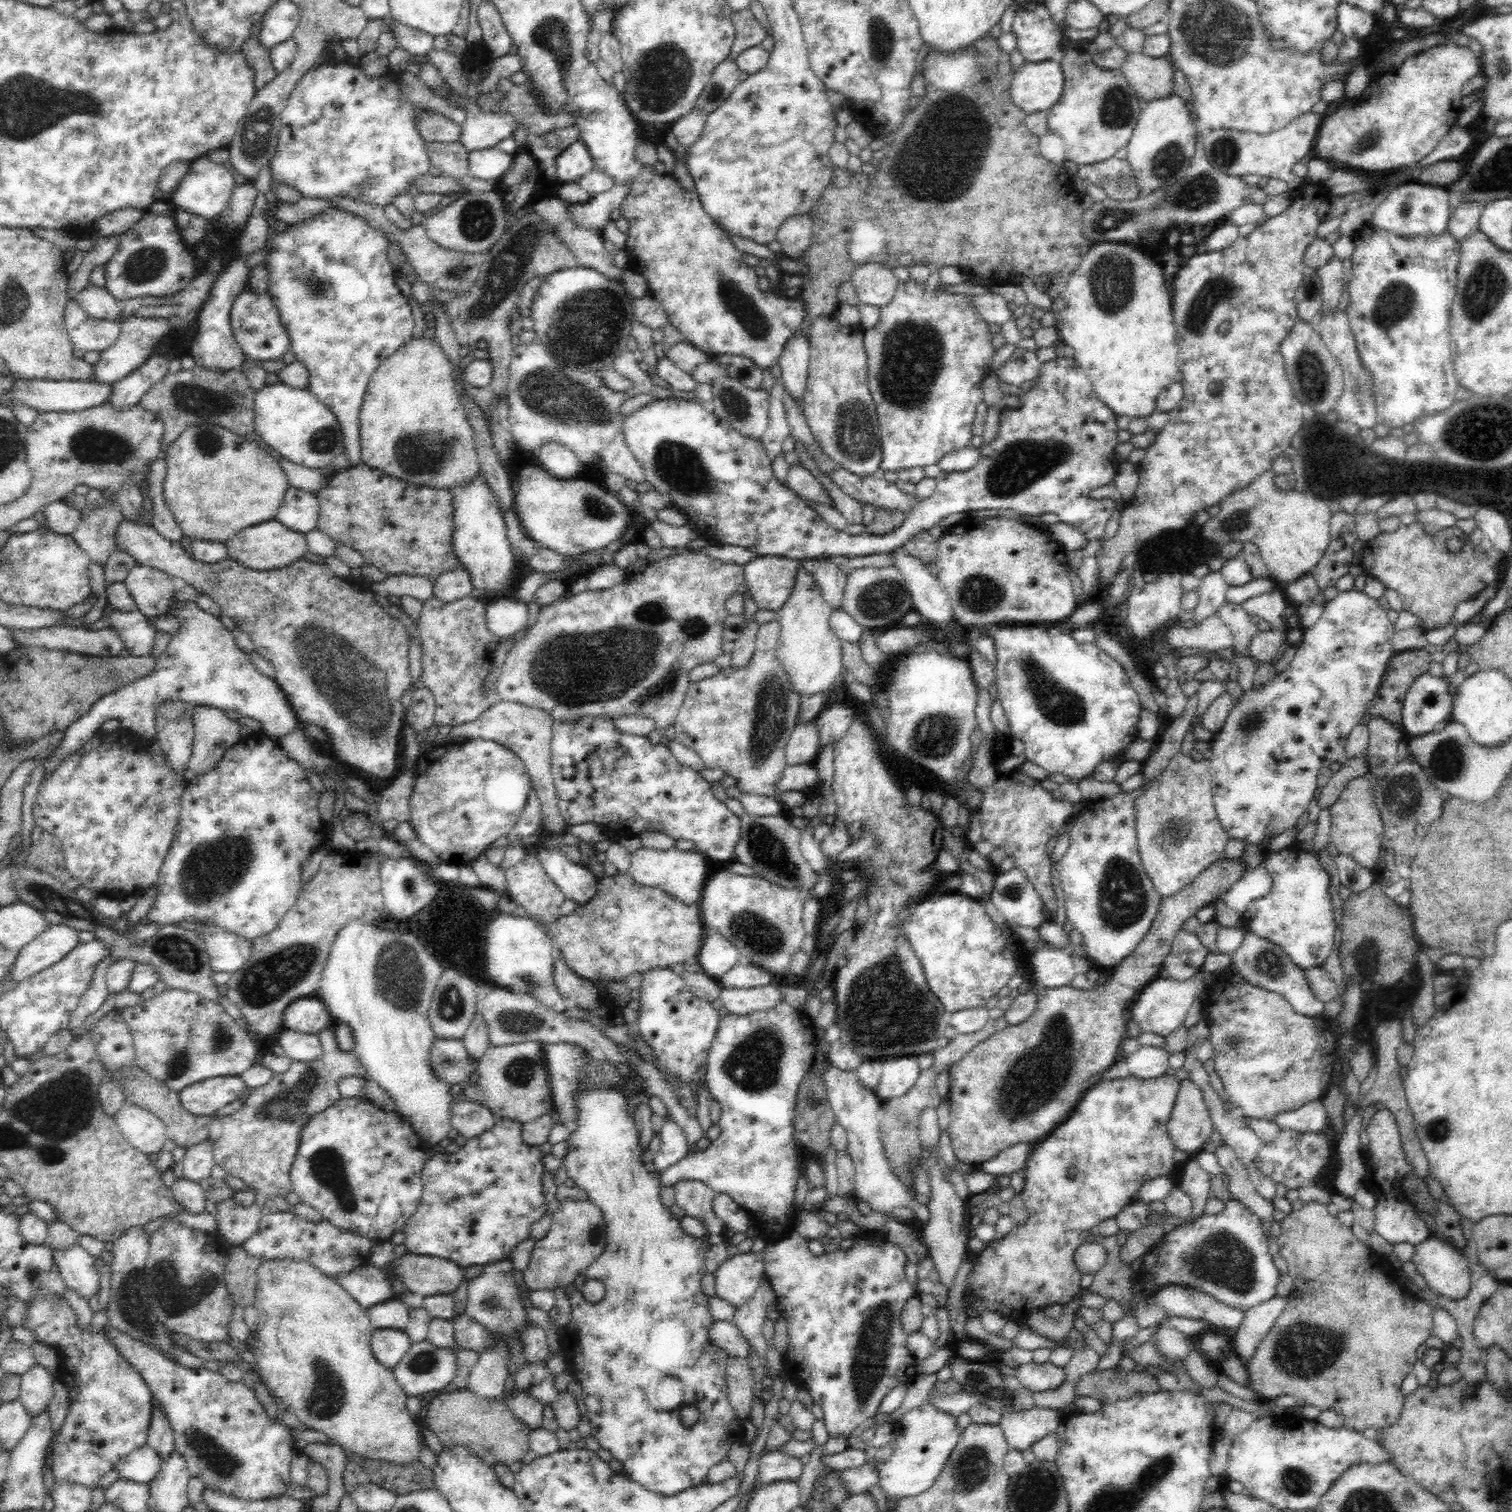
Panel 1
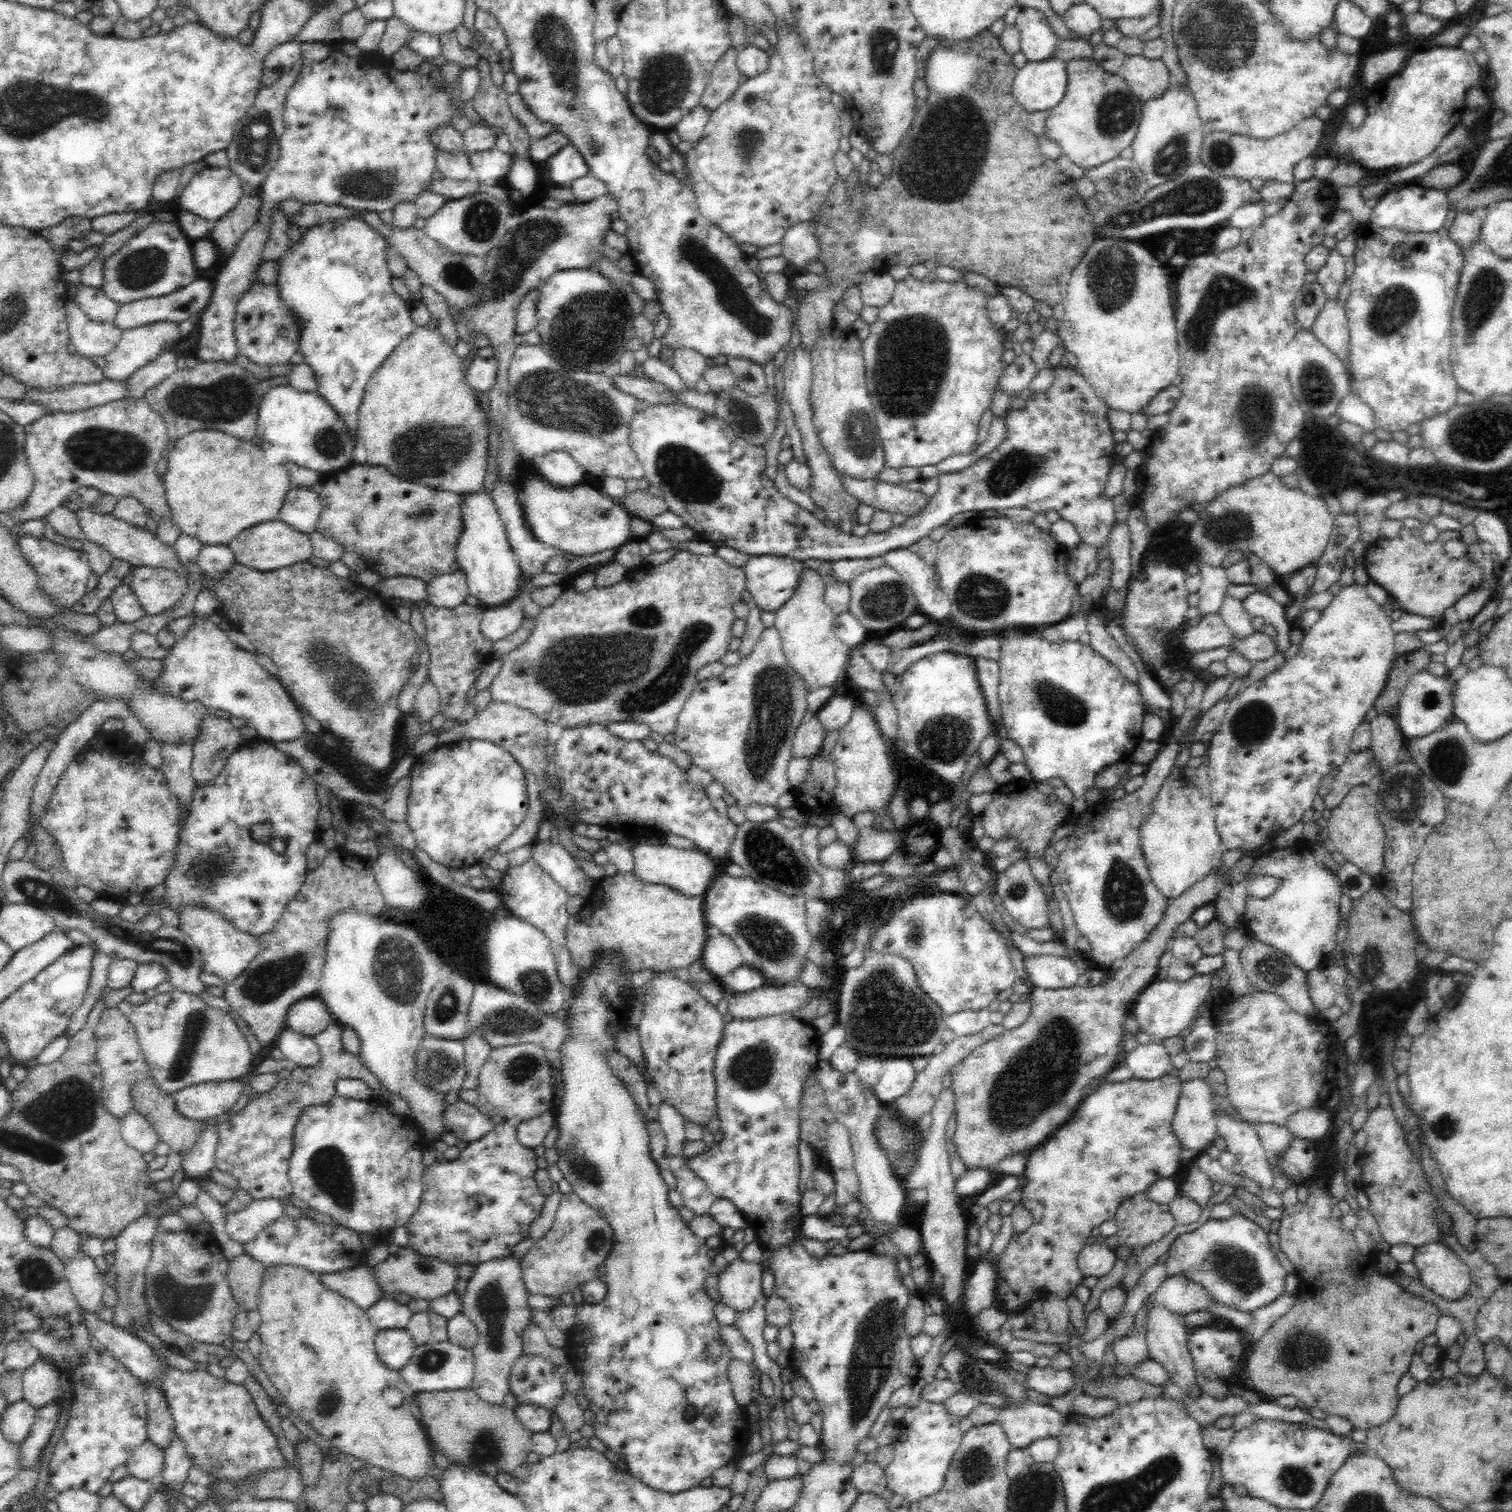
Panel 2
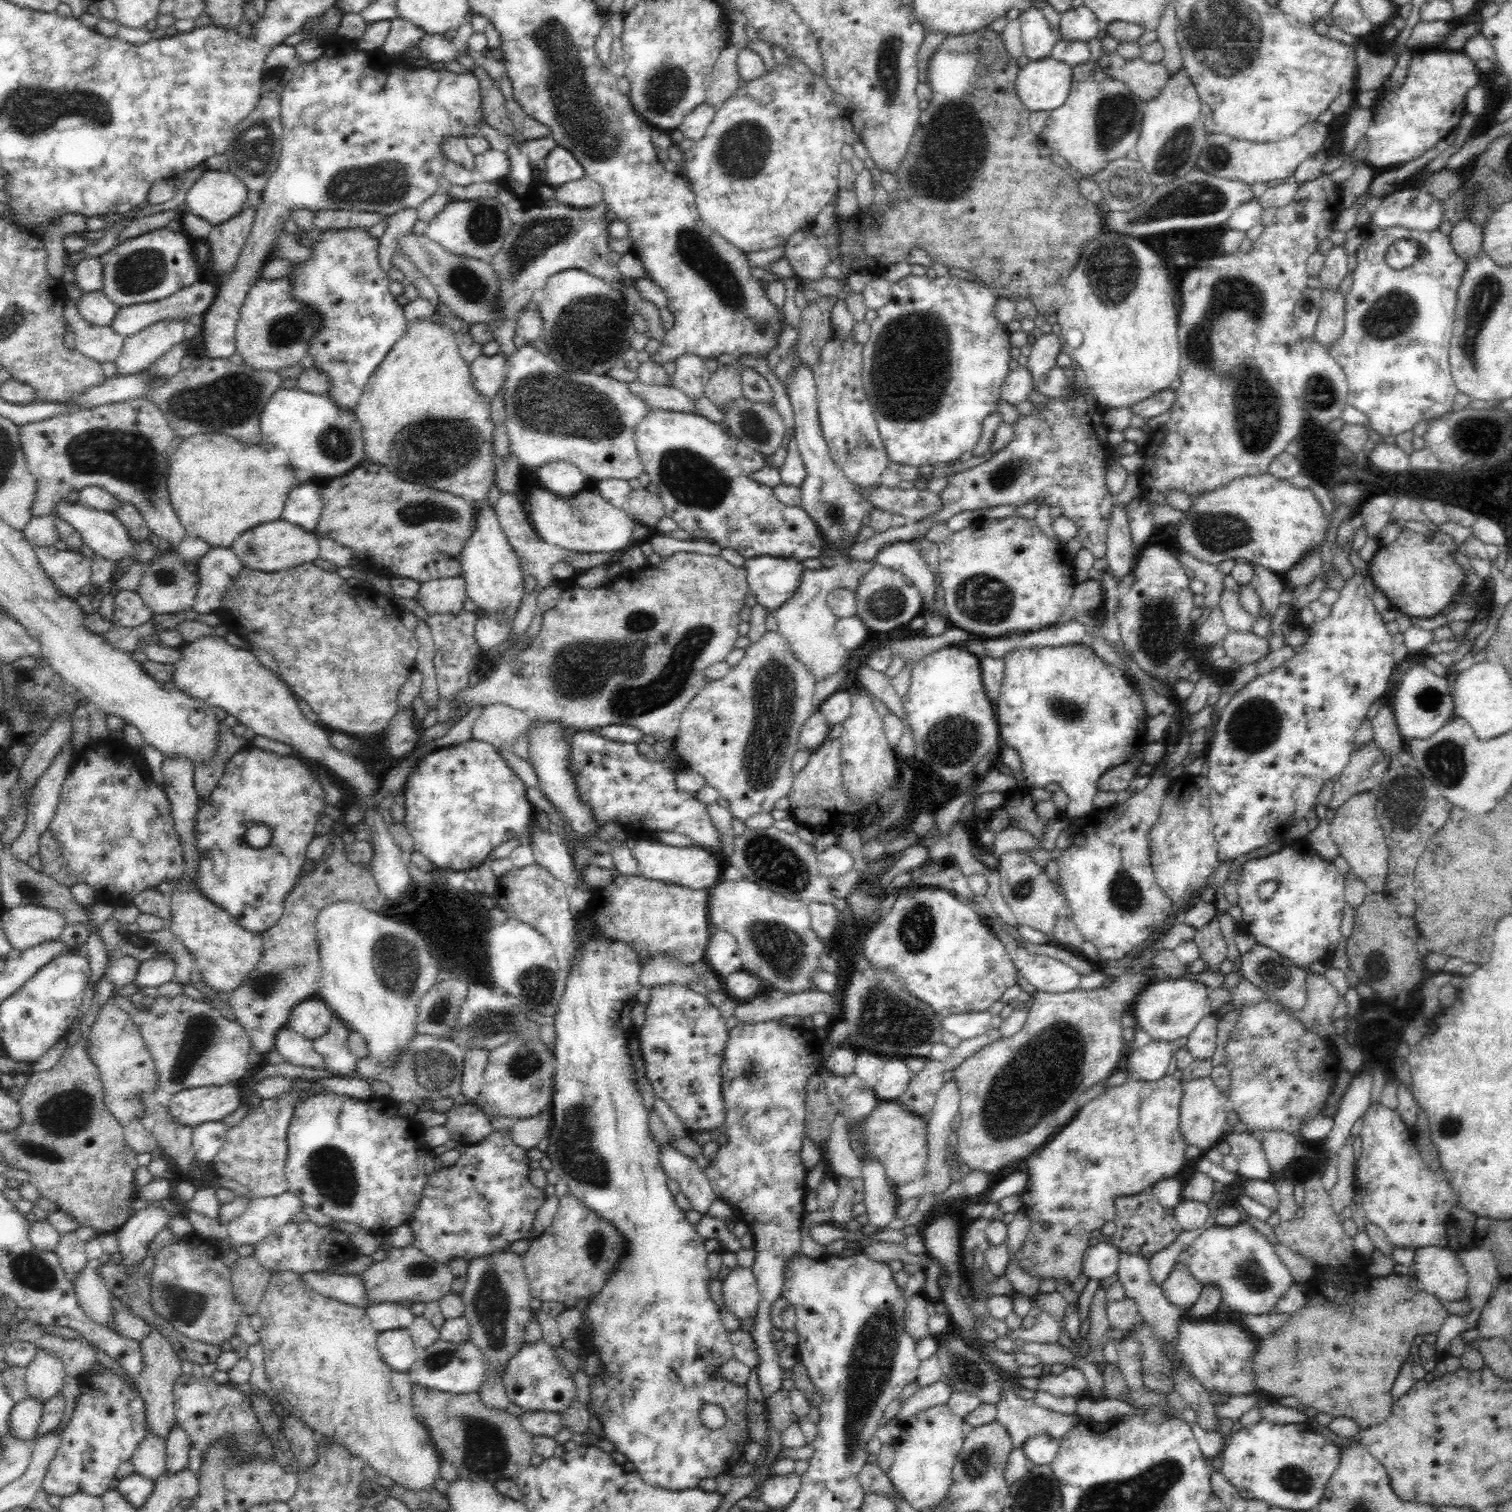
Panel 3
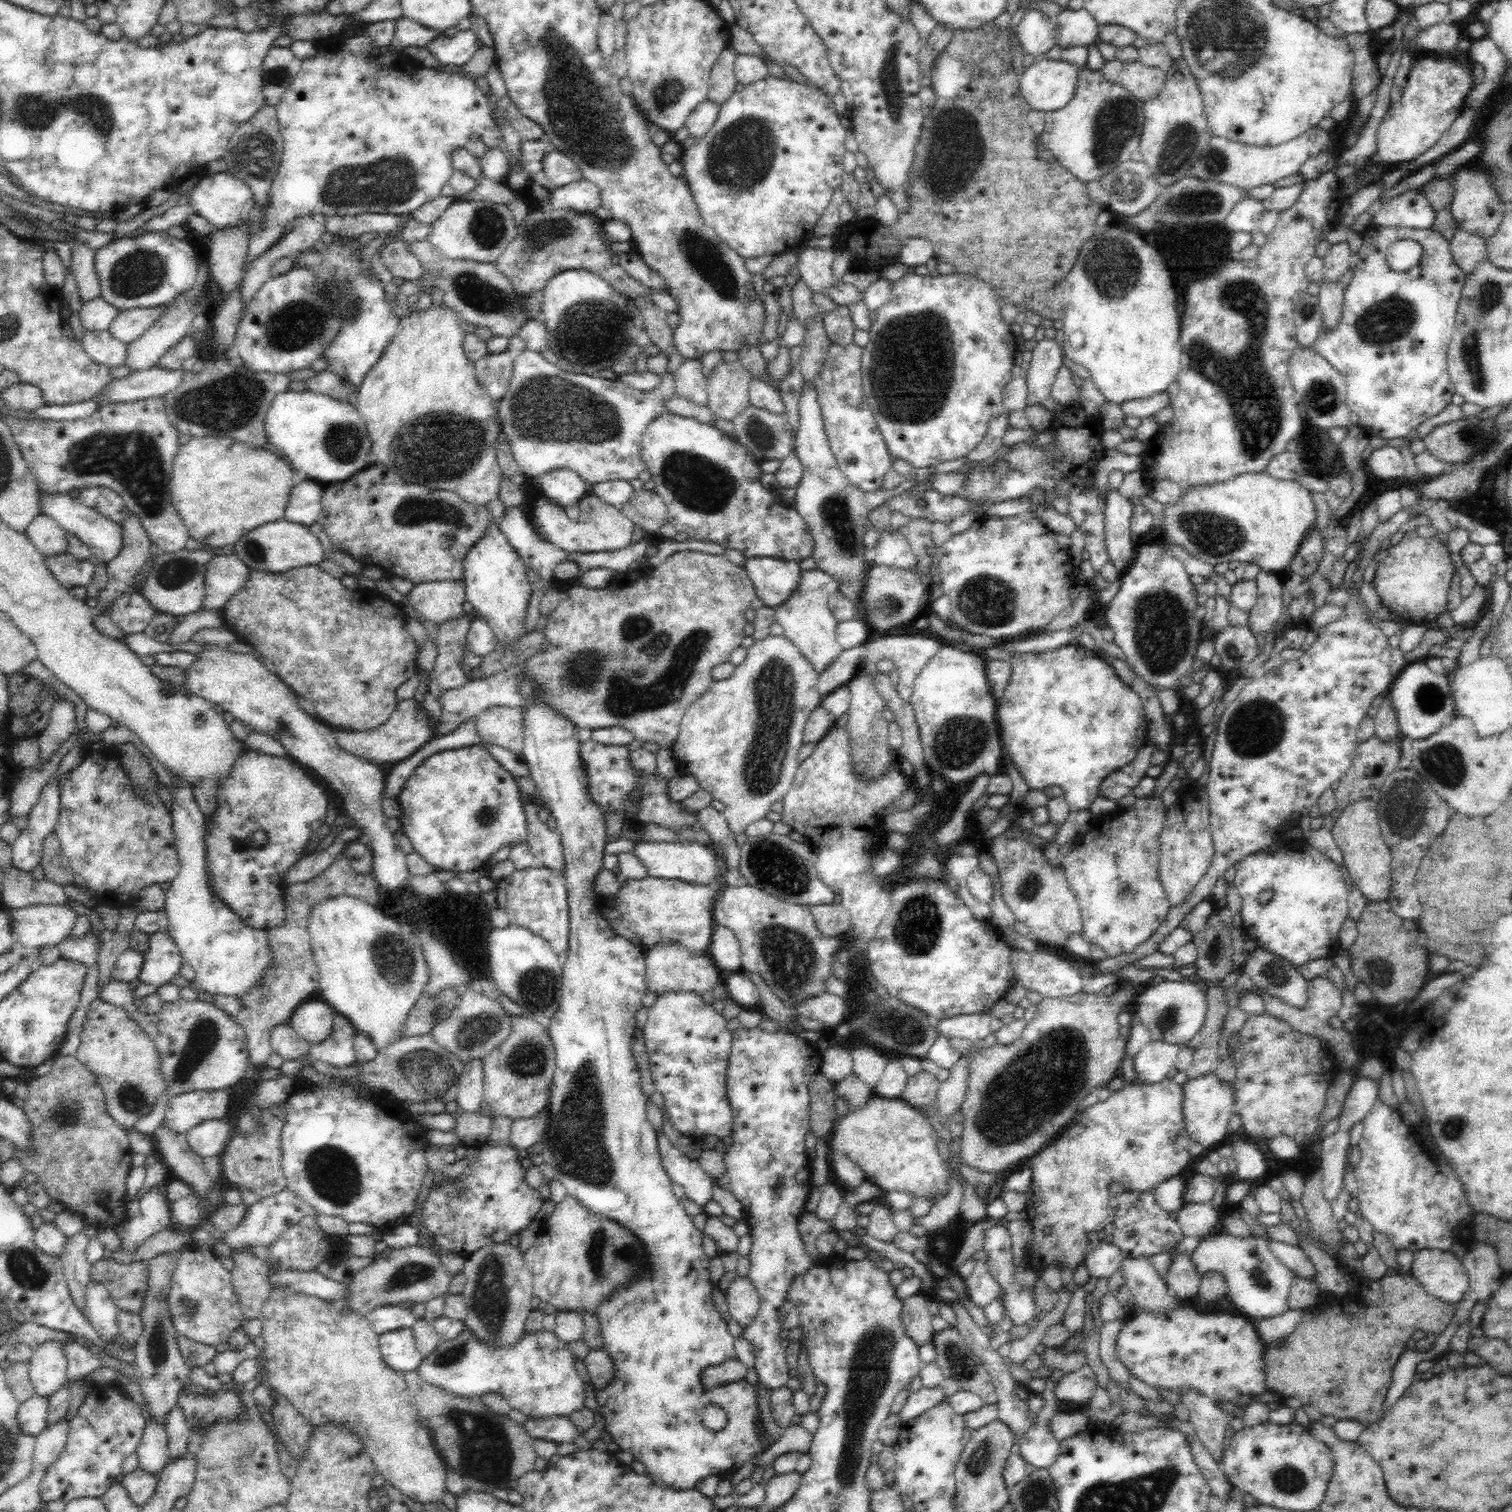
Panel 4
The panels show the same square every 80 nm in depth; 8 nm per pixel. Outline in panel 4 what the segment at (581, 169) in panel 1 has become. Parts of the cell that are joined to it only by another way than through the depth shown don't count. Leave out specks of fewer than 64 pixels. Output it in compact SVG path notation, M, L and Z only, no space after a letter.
M553 148L544 156L543 166L541 177L550 189L583 179L580 168L558 149Z

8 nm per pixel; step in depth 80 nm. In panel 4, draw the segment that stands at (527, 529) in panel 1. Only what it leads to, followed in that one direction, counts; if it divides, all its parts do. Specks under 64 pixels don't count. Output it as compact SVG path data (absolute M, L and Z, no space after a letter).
M589 491L578 500L580 508L579 519L570 521L564 511L564 506L554 504L543 493L532 502L533 515L529 515L533 529L540 538L566 552L604 552L626 548L632 544L634 523L624 516L621 509L606 504L601 498Z

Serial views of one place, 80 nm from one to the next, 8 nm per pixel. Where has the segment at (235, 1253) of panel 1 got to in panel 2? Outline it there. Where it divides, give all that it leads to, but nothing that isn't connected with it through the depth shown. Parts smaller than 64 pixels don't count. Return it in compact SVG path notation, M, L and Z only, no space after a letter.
M247 1253L229 1260L227 1279L239 1310L247 1313L257 1309L265 1268Z

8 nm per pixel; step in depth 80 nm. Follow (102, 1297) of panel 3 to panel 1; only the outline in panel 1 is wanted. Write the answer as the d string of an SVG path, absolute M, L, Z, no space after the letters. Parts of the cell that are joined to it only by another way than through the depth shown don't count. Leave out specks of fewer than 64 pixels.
M74 1244L68 1249L52 1249L54 1261L58 1265L66 1286L75 1290L82 1298L90 1300L99 1292L98 1270L92 1257L82 1246Z

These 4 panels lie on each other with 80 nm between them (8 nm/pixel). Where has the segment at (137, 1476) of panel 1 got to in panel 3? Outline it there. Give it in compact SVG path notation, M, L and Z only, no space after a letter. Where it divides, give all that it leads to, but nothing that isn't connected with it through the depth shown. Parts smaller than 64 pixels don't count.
M148 1430L144 1440L133 1452L130 1461L134 1472L155 1481L166 1471L166 1439Z

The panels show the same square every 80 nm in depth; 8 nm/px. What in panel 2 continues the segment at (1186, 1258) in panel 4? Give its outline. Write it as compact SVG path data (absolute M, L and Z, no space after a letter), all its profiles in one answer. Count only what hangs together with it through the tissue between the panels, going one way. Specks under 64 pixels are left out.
M1174 1275L1164 1280L1160 1288L1147 1300L1147 1303L1143 1304L1142 1308L1136 1312L1134 1317L1134 1329L1136 1329L1136 1332L1144 1330L1143 1326L1147 1318L1148 1305L1151 1307L1154 1303L1158 1303L1168 1308L1170 1312L1174 1312L1180 1316L1186 1315L1192 1311L1205 1310L1212 1315L1212 1318L1222 1318L1222 1320L1225 1320L1225 1322L1229 1324L1230 1328L1234 1329L1247 1330L1248 1326L1252 1324L1252 1313L1242 1312L1237 1308L1230 1308L1222 1303L1218 1303L1201 1285L1192 1282L1192 1280L1188 1280L1188 1278L1182 1275Z

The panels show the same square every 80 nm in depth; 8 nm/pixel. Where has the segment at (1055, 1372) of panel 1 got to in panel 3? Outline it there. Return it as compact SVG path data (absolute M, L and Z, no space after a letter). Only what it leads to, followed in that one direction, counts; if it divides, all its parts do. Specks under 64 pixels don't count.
M1066 1367L1062 1374L1042 1372L1039 1378L1039 1389L1050 1393L1054 1397L1076 1397L1087 1396L1088 1387L1084 1373L1074 1367Z

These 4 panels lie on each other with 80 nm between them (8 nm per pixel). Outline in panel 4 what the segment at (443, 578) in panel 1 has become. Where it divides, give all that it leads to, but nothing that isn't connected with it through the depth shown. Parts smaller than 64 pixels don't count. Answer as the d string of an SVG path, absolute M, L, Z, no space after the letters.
M440 580L415 583L405 603L415 608L422 619L438 626L444 620L461 616L464 601L465 584L462 580Z

